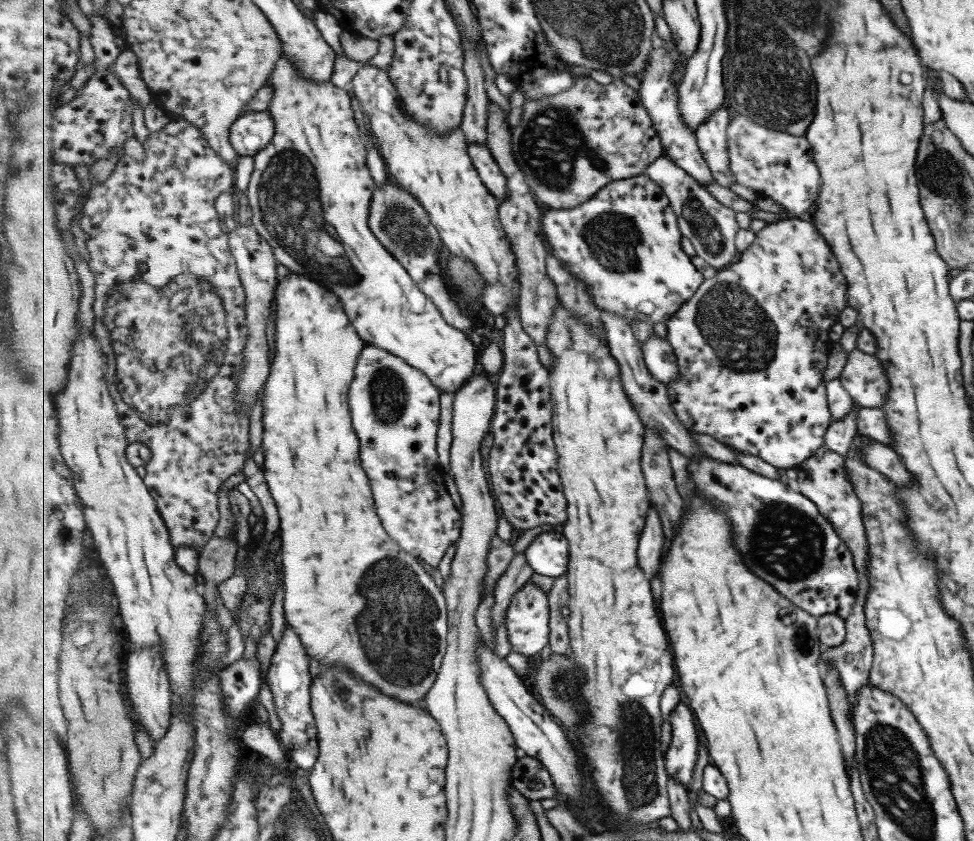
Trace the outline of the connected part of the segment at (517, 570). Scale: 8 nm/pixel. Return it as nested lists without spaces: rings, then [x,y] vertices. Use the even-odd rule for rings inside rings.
[[[522,551],[514,556],[497,582],[495,602],[490,617],[493,625],[492,633],[497,643],[497,654],[504,659],[511,652],[512,646],[507,634],[507,609],[511,605],[511,597],[531,581],[531,576],[535,573],[527,555]]]

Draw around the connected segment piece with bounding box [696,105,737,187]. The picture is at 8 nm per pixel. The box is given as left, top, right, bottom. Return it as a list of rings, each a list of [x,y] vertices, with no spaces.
[[[726,105],[711,113],[709,119],[697,127],[696,135],[700,149],[708,161],[709,168],[715,181],[721,186],[729,187],[737,183],[736,176],[731,172],[731,158],[729,158],[729,123],[733,111]]]

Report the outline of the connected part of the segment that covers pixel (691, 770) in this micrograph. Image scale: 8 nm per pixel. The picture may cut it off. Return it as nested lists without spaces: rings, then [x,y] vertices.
[[[683,699],[670,717],[672,742],[665,754],[668,778],[675,777],[689,786],[696,774],[703,737],[696,715]]]

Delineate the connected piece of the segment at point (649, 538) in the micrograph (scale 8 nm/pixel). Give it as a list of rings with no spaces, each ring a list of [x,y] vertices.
[[[651,500],[651,504],[648,523],[640,540],[640,567],[645,570],[650,579],[655,578],[661,570],[661,556],[663,546],[665,546],[663,522],[653,500]]]

